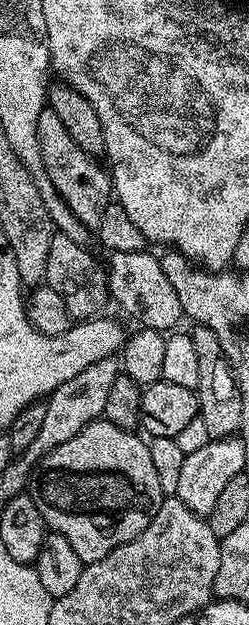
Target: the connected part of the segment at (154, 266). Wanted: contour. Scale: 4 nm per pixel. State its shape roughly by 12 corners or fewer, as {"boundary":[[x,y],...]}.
{"boundary":[[118,251],[108,292],[136,325],[172,331],[182,303],[157,254]]}

